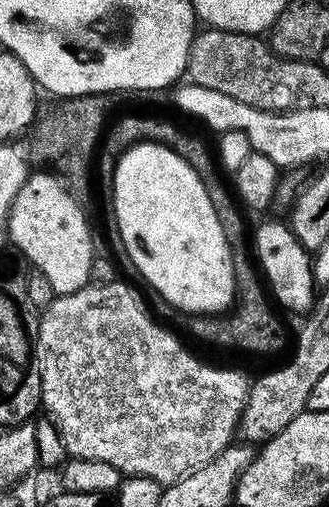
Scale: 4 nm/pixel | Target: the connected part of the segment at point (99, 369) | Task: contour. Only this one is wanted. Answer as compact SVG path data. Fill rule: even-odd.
M123 280L89 284L78 288L78 292L61 294L52 301L39 315L40 327L36 337L36 359L40 365L40 400L47 421L56 425L65 451L73 458L86 460L103 460L106 464L114 464L121 475L146 476L150 480L167 484L186 476L202 464L214 460L224 449L233 445L234 431L237 429L244 407L248 404L248 388L250 378L240 370L231 370L228 366L211 366L200 358L195 358L178 339L171 329L165 328L148 309L148 303L136 291L135 285Z

